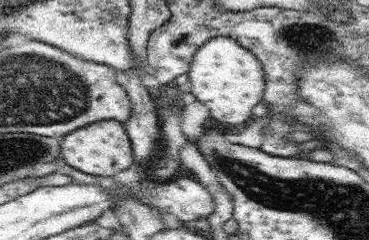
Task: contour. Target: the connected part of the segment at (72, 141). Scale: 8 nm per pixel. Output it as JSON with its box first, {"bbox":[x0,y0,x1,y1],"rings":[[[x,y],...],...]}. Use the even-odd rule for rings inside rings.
{"bbox":[60,120,134,177],"rings":[[[103,120],[69,133],[60,143],[60,155],[67,165],[95,177],[111,177],[134,163],[132,145],[123,123]]]}

